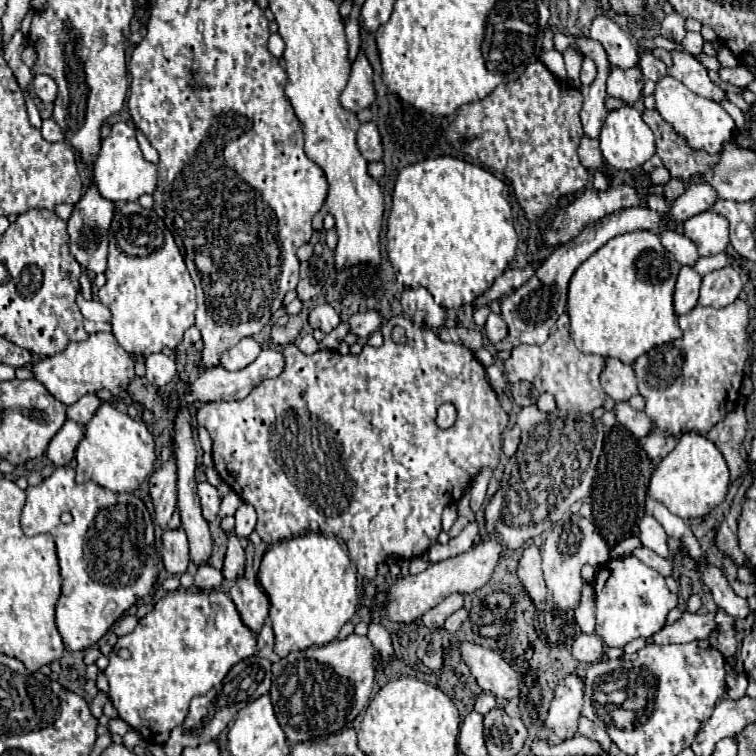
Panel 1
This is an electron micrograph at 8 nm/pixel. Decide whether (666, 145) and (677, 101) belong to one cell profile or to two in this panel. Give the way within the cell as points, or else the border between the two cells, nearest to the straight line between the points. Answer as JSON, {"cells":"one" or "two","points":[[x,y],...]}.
{"cells":"two","points":[[655,107],[659,114],[687,140],[691,148],[705,150],[705,152],[711,154],[720,153]]}

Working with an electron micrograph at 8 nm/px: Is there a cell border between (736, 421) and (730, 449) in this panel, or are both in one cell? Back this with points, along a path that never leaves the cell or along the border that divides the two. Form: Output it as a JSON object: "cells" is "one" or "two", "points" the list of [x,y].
{"cells":"one","points":[[729,444]]}

